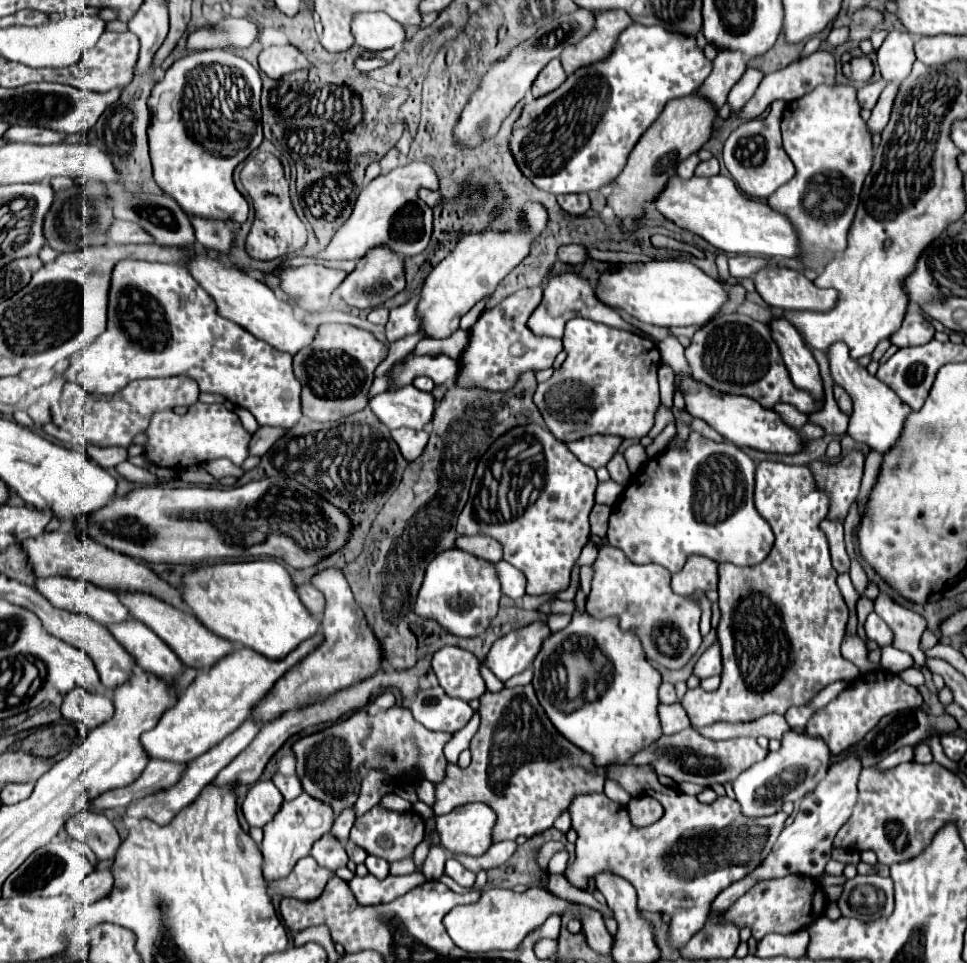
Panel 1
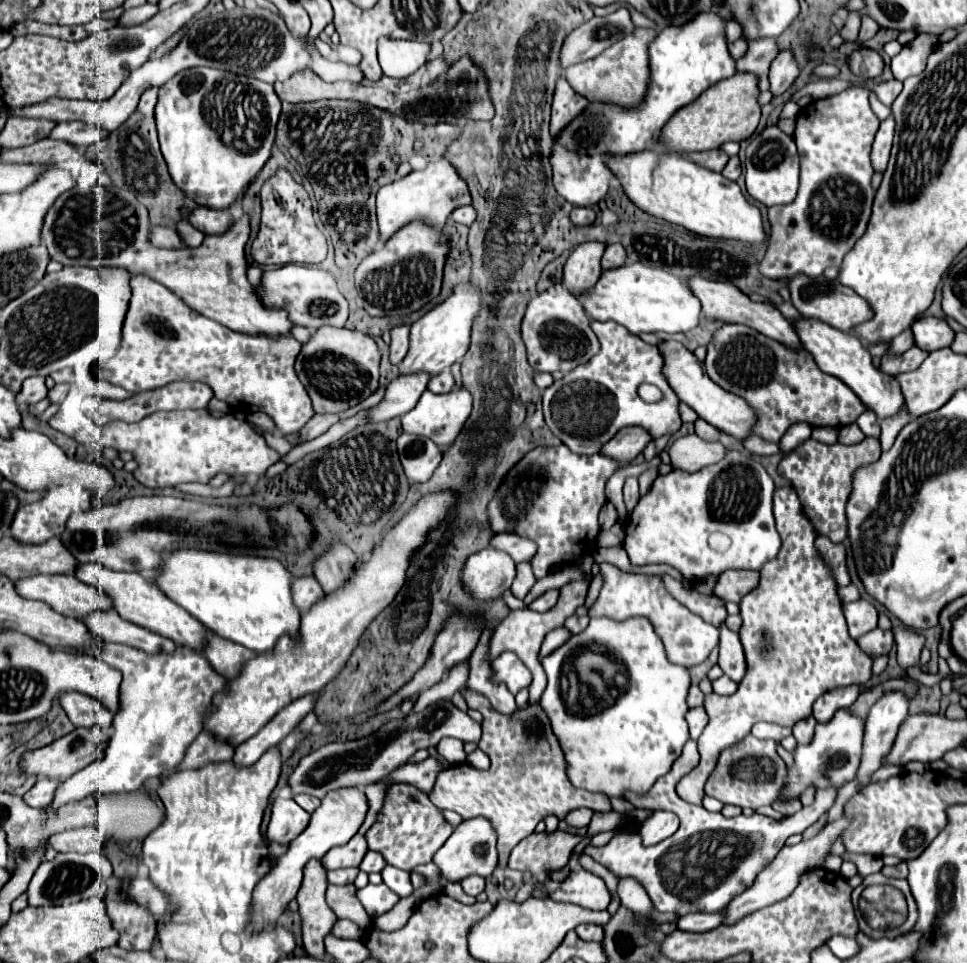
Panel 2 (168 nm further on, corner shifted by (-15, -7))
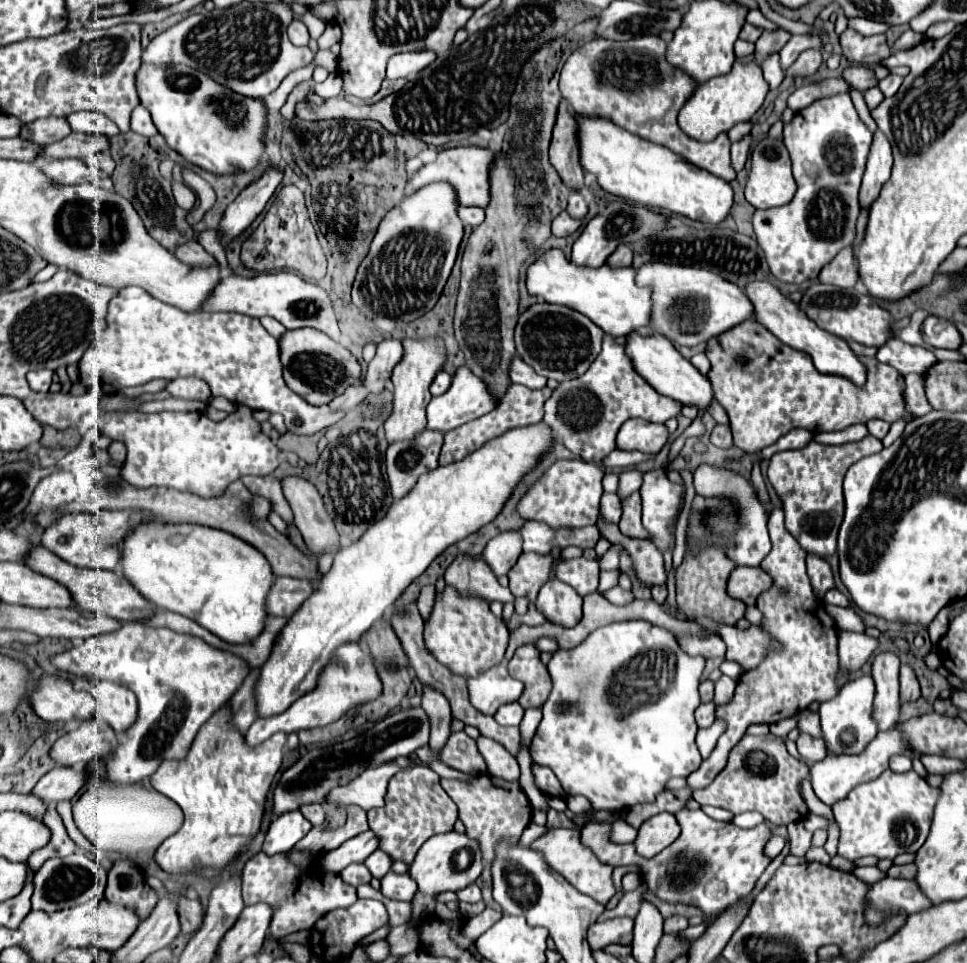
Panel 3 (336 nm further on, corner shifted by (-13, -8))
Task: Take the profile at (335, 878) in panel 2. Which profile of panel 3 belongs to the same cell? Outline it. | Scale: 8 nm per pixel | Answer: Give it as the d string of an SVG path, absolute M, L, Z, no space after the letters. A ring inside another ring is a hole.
M348 865L346 869L340 871L340 877L344 883L348 883L352 887L358 887L362 883L370 883L370 879L372 879L366 865Z

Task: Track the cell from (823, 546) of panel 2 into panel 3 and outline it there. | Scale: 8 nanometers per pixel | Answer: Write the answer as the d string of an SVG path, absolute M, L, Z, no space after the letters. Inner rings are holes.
M808 553L806 567L808 567L808 577L810 577L810 583L812 583L812 589L822 599L824 593L834 587L832 569L830 569L830 565L822 557L818 557L814 553Z

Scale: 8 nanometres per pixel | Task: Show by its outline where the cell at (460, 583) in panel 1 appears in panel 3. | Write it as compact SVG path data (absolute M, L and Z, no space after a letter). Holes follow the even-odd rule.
M506 531L488 541L488 545L482 551L482 557L486 565L494 571L494 575L502 577L514 567L520 553L522 553L522 539L518 531Z

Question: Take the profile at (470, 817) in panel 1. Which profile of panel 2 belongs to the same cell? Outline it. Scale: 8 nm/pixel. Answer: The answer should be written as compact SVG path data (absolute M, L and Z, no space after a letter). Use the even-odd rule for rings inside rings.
M484 818L464 820L460 826L454 828L452 836L442 844L442 848L434 854L432 862L440 870L440 878L448 882L460 882L466 876L490 876L498 864L496 854L496 832Z

